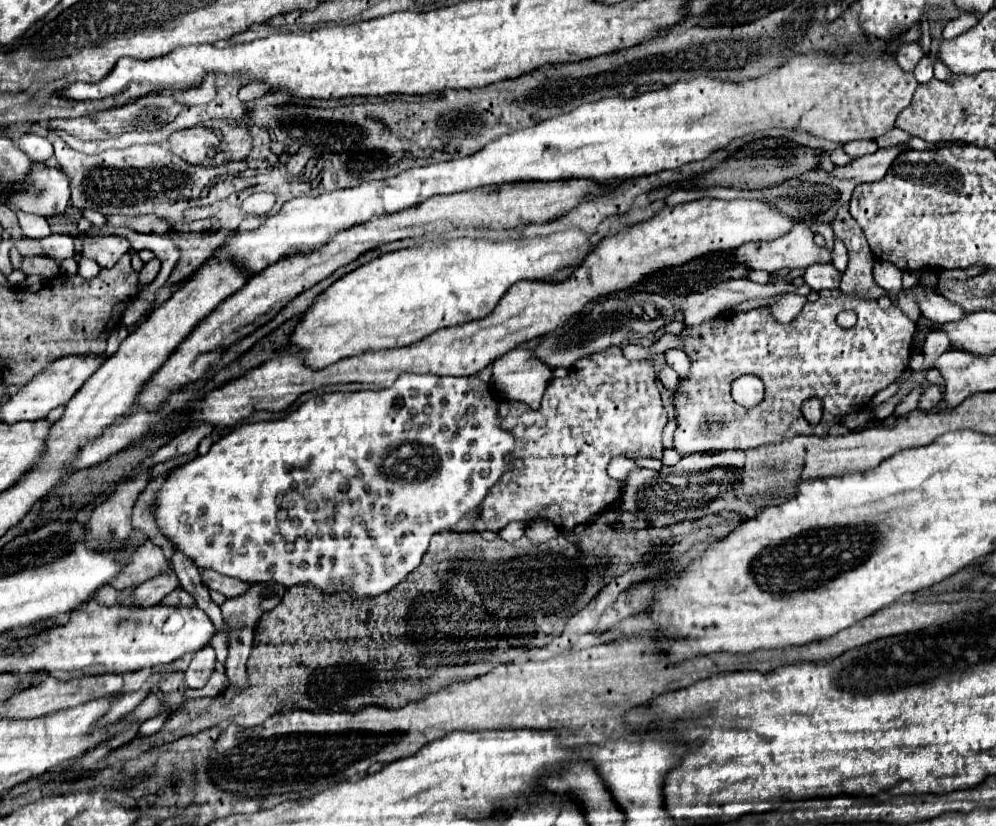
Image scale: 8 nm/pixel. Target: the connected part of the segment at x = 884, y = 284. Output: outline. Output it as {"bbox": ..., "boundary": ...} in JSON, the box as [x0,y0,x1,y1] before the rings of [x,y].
{"bbox":[874,261,902,297],"boundary":[[[876,261],[874,279],[882,289],[886,289],[890,293],[890,297],[896,297],[896,293],[902,291],[902,271],[890,263]]]}

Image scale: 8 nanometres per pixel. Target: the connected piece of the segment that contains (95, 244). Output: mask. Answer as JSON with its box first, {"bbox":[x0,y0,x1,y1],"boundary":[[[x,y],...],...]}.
{"bbox":[82,237,132,267],"boundary":[[[88,237],[84,239],[82,255],[96,259],[100,267],[114,267],[130,249],[132,245],[126,237]]]}

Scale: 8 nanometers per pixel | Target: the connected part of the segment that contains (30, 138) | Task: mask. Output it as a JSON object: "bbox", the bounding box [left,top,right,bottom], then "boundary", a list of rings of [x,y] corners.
{"bbox":[18,133,52,161],"boundary":[[[24,133],[20,139],[18,139],[18,147],[32,159],[32,161],[48,161],[52,157],[52,143],[50,139],[46,137],[40,137],[40,135],[32,135],[32,133]]]}

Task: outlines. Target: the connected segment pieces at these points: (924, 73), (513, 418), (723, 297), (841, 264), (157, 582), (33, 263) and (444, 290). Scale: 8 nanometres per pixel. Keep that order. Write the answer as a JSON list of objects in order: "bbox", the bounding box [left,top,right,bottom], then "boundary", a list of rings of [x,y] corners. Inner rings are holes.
[{"bbox":[914,57,934,83],"boundary":[[[924,57],[918,65],[916,65],[916,69],[914,69],[914,77],[916,77],[916,81],[918,83],[928,83],[932,77],[934,77],[934,67],[932,67],[932,57]]]},{"bbox":[474,347,668,531],"boundary":[[[620,347],[580,359],[564,379],[552,379],[542,397],[538,411],[532,411],[520,401],[502,401],[498,407],[500,429],[514,435],[512,469],[502,473],[500,481],[488,491],[480,503],[480,515],[474,523],[474,531],[500,531],[510,521],[532,523],[546,519],[560,531],[572,531],[576,525],[594,519],[606,507],[614,505],[620,497],[622,485],[608,477],[606,467],[612,457],[654,457],[662,459],[662,429],[668,423],[668,415],[662,407],[656,387],[656,371],[650,361],[628,361]],[[516,459],[522,467],[516,471]]]},{"bbox":[680,279,811,327],"boundary":[[[730,279],[712,285],[702,293],[688,293],[680,311],[684,313],[686,325],[698,327],[700,321],[722,313],[726,305],[738,305],[750,299],[766,299],[786,292],[808,296],[811,291],[807,284],[796,287],[791,282],[783,280],[776,281],[775,284],[760,284],[752,283],[748,279]]]},{"bbox":[833,239,848,273],"boundary":[[[836,239],[833,247],[833,265],[843,273],[846,270],[848,264],[848,253],[844,244]]]},{"bbox":[134,573,180,607],"boundary":[[[174,573],[152,577],[134,589],[134,605],[142,605],[142,607],[158,605],[176,587],[180,587],[180,581]]]},{"bbox":[20,257,59,280],"boundary":[[[24,257],[20,271],[26,275],[42,275],[46,280],[51,280],[57,276],[59,266],[56,261],[43,257]]]},{"bbox":[290,227,592,369],"boundary":[[[572,227],[556,235],[522,241],[492,243],[486,239],[454,239],[446,243],[422,243],[412,249],[380,255],[332,283],[312,301],[290,335],[290,347],[302,351],[304,365],[310,369],[324,369],[338,359],[352,357],[356,353],[412,345],[438,329],[486,317],[498,305],[508,287],[520,279],[548,279],[570,263],[578,265],[592,251],[588,239],[590,237],[586,237],[580,229]]]}]

